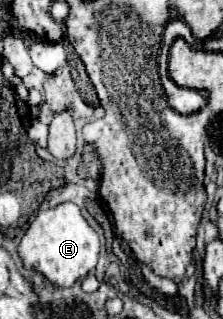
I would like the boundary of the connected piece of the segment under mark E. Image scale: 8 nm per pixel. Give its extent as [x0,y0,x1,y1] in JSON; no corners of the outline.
[18,203,98,287]

